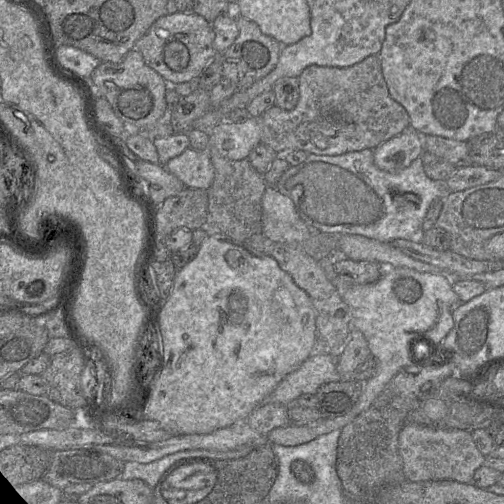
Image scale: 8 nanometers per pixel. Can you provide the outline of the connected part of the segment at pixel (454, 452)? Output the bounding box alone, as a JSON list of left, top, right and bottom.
[399,422,485,483]

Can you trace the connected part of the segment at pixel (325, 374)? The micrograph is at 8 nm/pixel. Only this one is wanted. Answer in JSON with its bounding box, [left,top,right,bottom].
[268,351,341,405]

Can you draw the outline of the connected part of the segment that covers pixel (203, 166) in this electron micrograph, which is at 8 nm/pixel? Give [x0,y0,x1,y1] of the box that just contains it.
[165,147,214,190]

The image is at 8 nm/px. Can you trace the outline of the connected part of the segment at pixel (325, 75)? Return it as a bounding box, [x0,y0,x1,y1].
[259,55,410,156]

